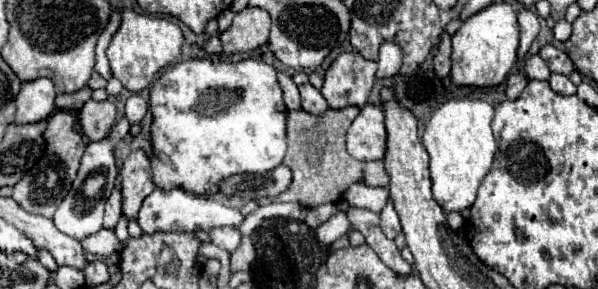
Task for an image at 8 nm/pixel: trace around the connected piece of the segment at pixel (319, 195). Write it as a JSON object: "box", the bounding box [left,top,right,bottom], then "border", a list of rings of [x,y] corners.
{"box":[256,106,388,208],"border":[[[348,106],[344,110],[328,110],[322,116],[314,116],[310,112],[298,110],[288,112],[288,150],[284,156],[284,166],[292,170],[292,182],[286,192],[270,198],[256,198],[258,206],[272,202],[298,202],[304,208],[316,208],[322,204],[336,204],[346,188],[360,178],[368,186],[386,186],[388,174],[384,172],[384,162],[360,162],[346,152],[346,130],[352,124],[360,110],[356,106]]]}

